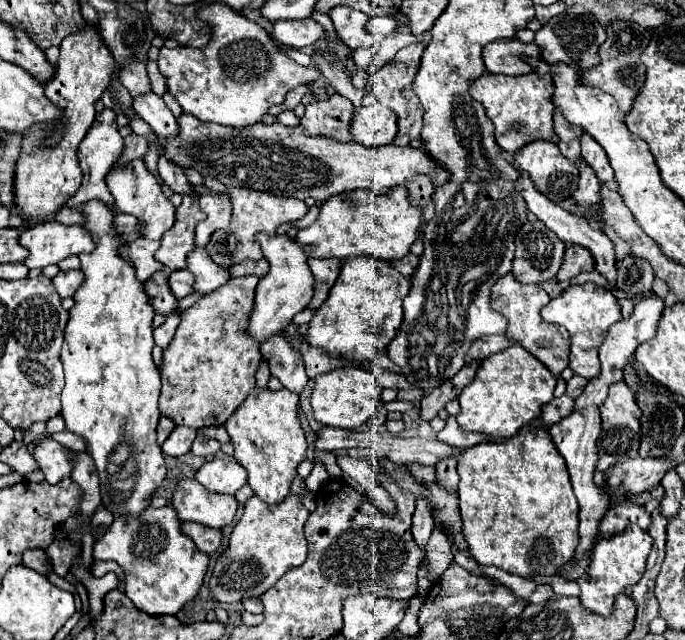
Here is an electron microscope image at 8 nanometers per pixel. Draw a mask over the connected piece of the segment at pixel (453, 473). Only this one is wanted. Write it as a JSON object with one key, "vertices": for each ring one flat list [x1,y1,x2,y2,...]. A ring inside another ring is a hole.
{"vertices":[[449,457,437,463,437,479,439,479,439,485,443,485,447,491,457,491,457,483,459,483,457,457]]}

